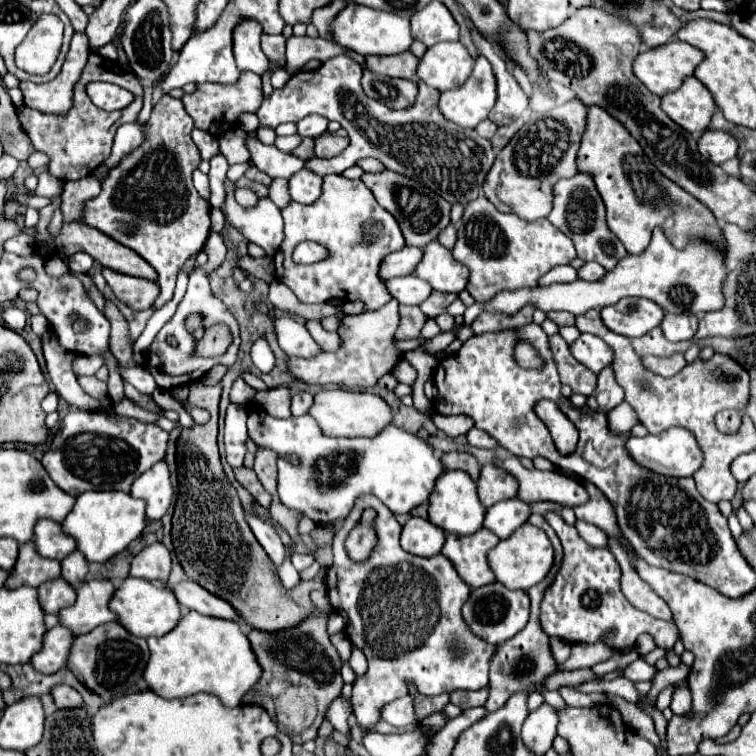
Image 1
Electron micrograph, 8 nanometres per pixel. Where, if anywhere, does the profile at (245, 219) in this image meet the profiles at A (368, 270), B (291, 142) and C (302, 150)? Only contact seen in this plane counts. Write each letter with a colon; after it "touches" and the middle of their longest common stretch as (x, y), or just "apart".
A: touches (283, 231)
B: apart
C: apart

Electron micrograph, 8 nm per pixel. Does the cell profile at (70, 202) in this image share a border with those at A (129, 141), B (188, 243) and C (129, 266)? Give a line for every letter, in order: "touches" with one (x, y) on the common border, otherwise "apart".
A: touches (97, 178)
B: touches (89, 199)
C: touches (71, 221)

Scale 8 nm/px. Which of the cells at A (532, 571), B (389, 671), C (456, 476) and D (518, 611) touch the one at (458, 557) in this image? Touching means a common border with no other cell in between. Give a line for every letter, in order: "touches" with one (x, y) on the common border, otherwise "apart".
A: touches (488, 560)
B: touches (456, 570)
C: touches (464, 534)
D: touches (483, 585)

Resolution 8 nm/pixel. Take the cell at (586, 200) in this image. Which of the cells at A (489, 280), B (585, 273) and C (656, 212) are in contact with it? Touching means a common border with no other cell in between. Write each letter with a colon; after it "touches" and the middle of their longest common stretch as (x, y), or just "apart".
A: touches (564, 234)
B: touches (598, 263)
C: touches (605, 209)

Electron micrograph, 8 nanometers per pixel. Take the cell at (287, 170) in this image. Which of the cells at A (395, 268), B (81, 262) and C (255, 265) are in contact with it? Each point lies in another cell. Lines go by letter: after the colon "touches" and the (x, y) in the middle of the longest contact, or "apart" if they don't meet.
A: apart
B: apart
C: apart

